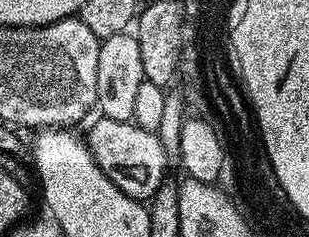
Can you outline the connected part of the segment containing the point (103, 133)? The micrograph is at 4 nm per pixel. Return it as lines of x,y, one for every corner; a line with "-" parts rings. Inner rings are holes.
98,118
91,126
90,133
85,133
84,139
100,170
104,170
110,181
120,186
120,190
124,190
124,194
133,200
149,201
167,179
168,157
157,132
144,130
128,120

